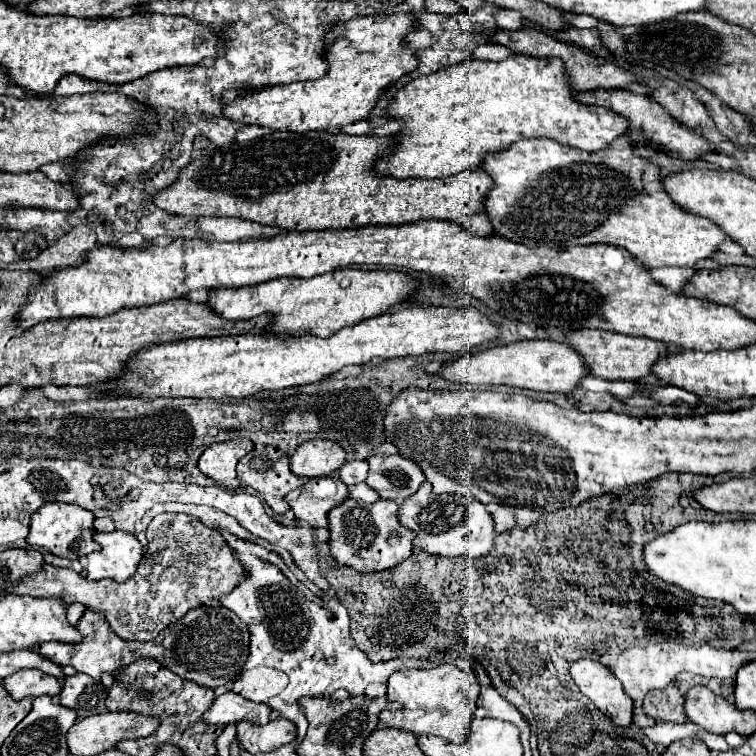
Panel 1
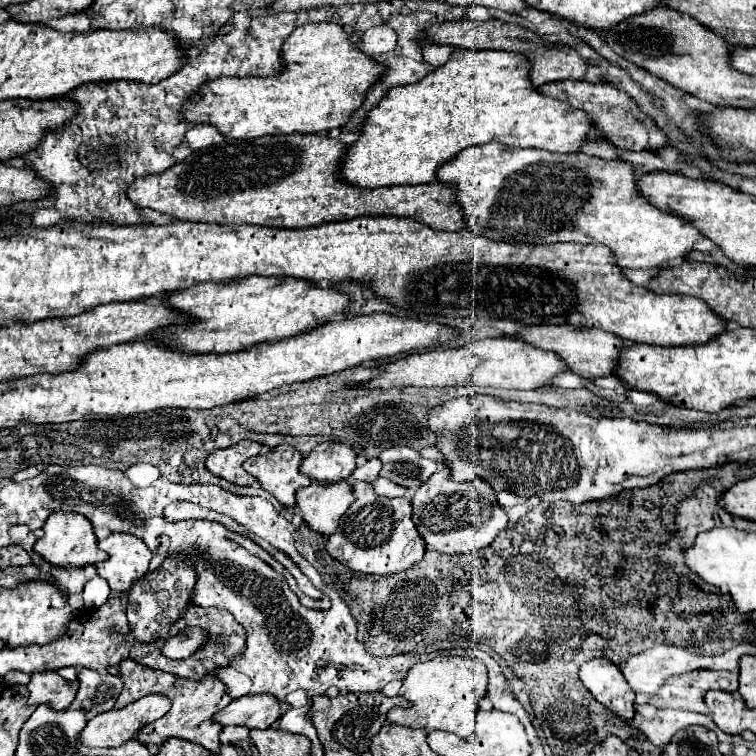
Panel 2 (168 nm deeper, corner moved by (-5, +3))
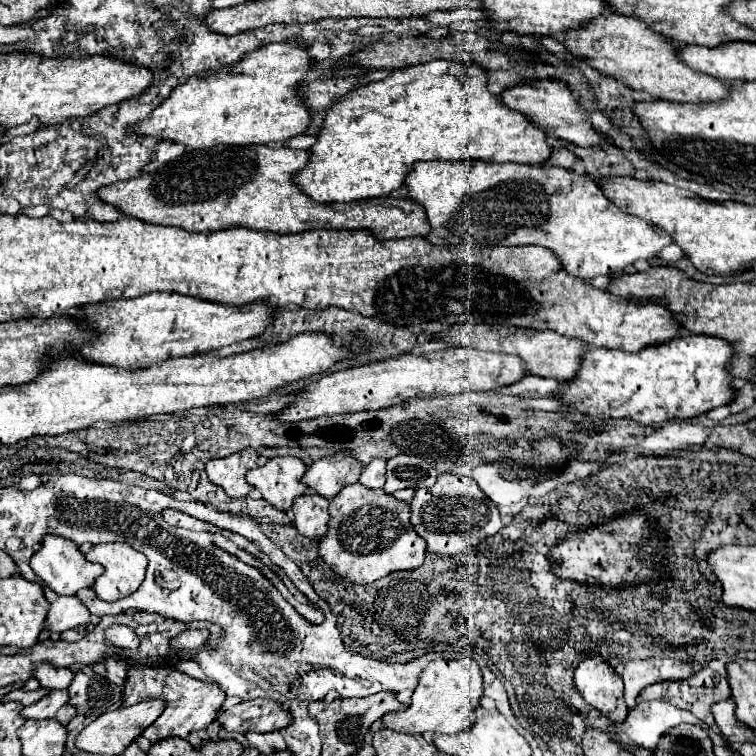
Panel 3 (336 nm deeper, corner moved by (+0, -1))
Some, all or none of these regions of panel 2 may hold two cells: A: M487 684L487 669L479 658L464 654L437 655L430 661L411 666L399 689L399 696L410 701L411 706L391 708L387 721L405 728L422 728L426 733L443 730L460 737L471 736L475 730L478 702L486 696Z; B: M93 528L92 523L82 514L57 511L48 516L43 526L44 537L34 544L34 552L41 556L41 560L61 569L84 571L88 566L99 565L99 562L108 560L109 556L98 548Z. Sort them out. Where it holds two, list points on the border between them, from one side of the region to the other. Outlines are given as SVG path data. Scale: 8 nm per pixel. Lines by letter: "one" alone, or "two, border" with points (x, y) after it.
A: one
B: one

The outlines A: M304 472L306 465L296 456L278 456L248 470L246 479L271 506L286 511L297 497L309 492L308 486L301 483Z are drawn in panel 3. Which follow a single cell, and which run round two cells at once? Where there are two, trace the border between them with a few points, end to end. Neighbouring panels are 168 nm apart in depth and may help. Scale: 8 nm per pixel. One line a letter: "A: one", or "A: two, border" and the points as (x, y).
A: one

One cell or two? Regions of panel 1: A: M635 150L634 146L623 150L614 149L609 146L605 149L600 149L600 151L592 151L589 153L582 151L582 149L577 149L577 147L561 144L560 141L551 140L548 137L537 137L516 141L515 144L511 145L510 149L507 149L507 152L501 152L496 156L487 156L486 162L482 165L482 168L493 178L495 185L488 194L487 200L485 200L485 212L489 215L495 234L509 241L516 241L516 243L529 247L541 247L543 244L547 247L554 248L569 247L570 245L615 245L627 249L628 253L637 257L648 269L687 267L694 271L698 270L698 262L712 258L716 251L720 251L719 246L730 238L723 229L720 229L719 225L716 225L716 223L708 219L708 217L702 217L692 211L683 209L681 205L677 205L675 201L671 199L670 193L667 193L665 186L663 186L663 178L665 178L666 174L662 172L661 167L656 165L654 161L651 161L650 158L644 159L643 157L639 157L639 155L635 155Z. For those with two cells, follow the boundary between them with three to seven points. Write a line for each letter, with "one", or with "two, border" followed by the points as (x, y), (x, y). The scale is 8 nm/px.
A: one

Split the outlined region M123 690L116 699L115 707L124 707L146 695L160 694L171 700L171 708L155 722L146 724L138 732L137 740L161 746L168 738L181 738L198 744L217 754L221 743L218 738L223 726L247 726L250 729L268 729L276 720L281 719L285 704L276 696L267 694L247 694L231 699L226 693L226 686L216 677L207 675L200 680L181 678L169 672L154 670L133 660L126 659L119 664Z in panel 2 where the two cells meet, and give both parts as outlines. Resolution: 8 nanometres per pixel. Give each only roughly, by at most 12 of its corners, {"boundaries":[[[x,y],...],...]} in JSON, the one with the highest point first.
{"boundaries":[[[133,660],[119,664],[115,707],[160,694],[171,708],[138,732],[161,746],[181,738],[217,754],[231,702],[216,677],[181,678]],[[276,696],[231,699],[212,720],[220,726],[268,729],[285,704]]]}

